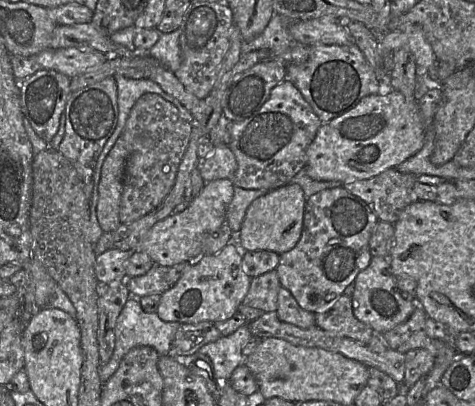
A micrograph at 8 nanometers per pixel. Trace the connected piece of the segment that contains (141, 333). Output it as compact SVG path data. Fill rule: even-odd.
M128 299L119 314L115 325L115 347L111 359L108 363L101 365L99 378L104 384L116 372L123 357L136 346L150 346L159 355L171 353L172 342L176 331L181 324L178 322L165 322L161 320L157 313L147 313L143 311L138 300Z

